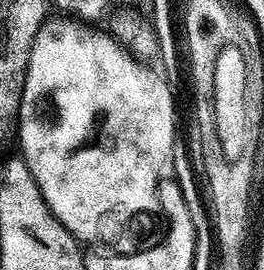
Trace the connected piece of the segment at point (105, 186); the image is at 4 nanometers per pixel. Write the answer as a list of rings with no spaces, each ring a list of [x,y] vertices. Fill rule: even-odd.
[[[70,16],[55,17],[48,20],[36,32],[36,40],[32,44],[32,56],[28,60],[28,76],[24,80],[24,96],[22,107],[18,117],[17,143],[21,146],[20,156],[28,164],[28,172],[32,172],[32,180],[40,184],[40,192],[48,204],[48,208],[68,228],[72,237],[79,243],[90,248],[105,248],[115,254],[135,254],[141,250],[152,248],[160,240],[160,226],[158,230],[158,218],[160,222],[160,207],[158,204],[158,184],[163,177],[162,165],[170,158],[174,150],[174,94],[167,79],[161,73],[149,70],[145,61],[139,60],[135,55],[105,29],[93,30],[93,25],[82,20],[75,20]]]

